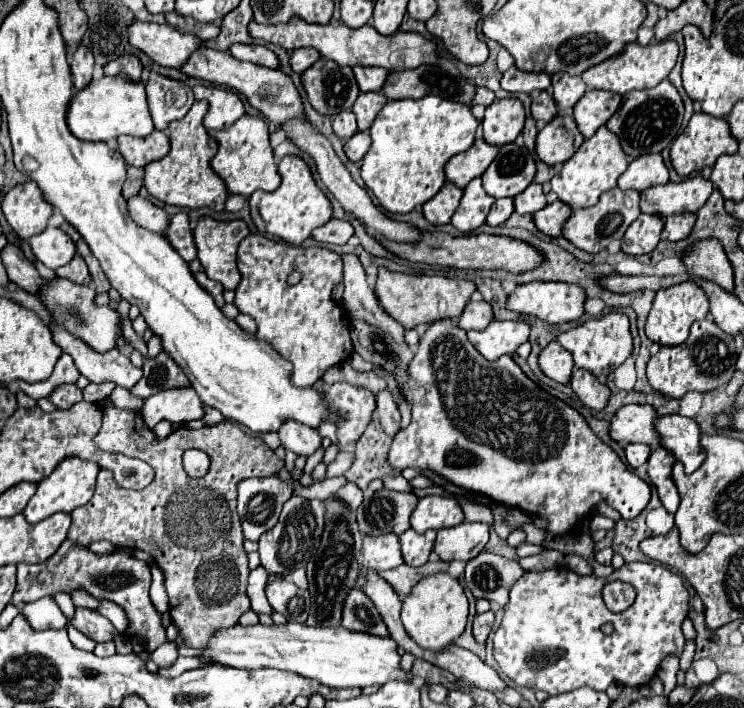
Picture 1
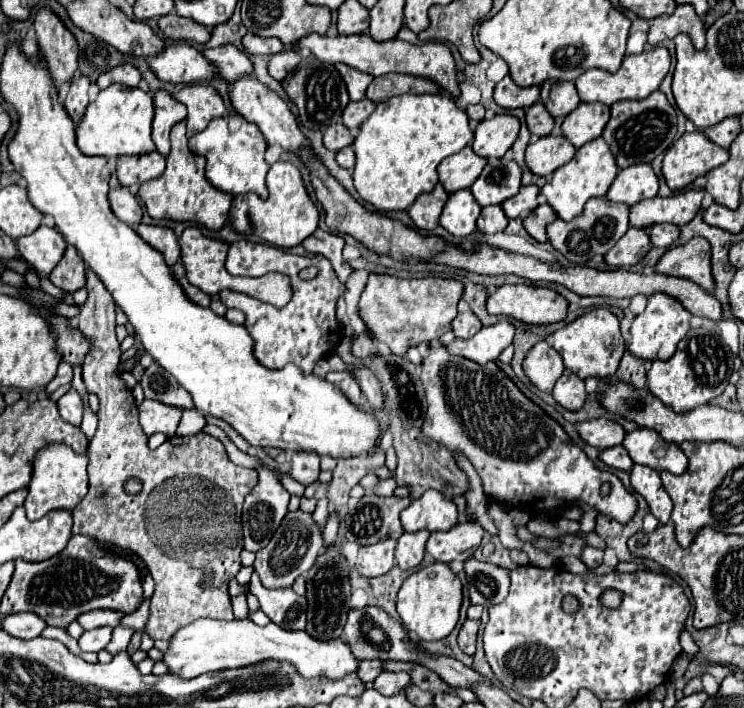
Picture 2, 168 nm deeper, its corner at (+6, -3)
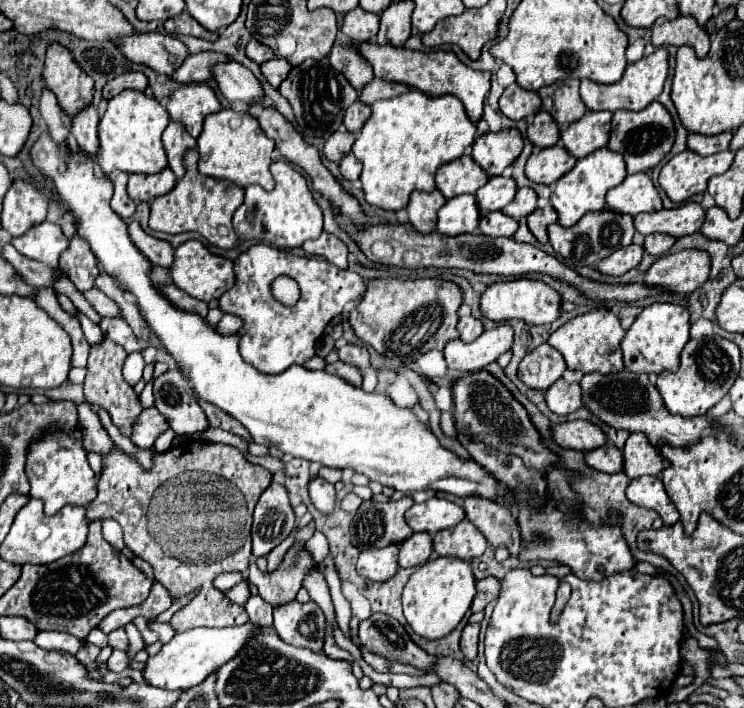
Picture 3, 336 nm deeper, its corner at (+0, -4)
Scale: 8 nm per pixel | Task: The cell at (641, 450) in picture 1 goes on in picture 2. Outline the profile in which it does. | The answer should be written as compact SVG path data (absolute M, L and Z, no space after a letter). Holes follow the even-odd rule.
M615 445L615 447L609 447L609 449L601 451L601 453L599 453L599 459L601 459L605 465L613 467L613 469L629 471L629 469L633 467L633 461L629 459L629 455L627 455L627 451L625 451L623 445Z

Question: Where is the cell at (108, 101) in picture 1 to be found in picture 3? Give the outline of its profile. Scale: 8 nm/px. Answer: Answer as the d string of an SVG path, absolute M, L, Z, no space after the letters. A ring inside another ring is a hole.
M123 90L107 104L105 114L99 118L99 150L93 160L105 174L123 170L131 174L157 174L167 166L167 156L161 144L161 134L169 124L169 112L143 92Z

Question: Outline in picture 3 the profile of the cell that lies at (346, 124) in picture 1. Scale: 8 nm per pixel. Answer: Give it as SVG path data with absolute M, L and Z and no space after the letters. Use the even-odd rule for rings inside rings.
M333 132L331 138L325 142L325 156L333 162L339 162L345 154L351 152L351 146L355 142L355 136L351 132Z

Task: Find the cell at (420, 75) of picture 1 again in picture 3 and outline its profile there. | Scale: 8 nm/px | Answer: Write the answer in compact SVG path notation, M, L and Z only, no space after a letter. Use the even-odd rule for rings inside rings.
M375 78L373 82L369 82L369 84L363 88L359 100L365 102L365 104L373 104L373 102L377 102L377 100L401 96L401 94L405 94L405 92L409 92L409 90L411 90L411 86L407 86L407 84L401 84L401 82L387 82L387 80Z

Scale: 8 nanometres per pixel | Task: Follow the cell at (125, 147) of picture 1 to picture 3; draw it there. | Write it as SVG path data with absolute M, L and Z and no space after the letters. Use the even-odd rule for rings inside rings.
M165 168L159 176L129 176L127 192L135 202L151 202L175 186L175 174Z

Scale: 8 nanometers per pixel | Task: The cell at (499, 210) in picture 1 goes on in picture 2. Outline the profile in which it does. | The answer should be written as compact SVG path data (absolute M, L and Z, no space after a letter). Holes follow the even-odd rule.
M485 207L481 209L481 215L477 219L477 229L485 235L495 235L499 231L505 231L509 219L505 217L501 207Z

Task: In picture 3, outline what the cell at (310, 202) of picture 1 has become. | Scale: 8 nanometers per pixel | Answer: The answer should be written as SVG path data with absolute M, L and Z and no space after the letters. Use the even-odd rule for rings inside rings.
M281 160L271 164L271 174L275 178L275 188L271 192L265 192L257 186L249 186L243 204L233 216L233 228L239 240L267 242L277 248L297 248L305 240L319 238L319 234L323 232L323 212L313 200L307 180Z

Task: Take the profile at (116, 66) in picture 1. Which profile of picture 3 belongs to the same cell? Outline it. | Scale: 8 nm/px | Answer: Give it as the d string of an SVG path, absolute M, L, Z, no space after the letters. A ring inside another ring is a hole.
M127 72L121 76L115 76L111 82L103 88L103 98L111 98L123 90L145 90L147 88L147 76L143 72Z

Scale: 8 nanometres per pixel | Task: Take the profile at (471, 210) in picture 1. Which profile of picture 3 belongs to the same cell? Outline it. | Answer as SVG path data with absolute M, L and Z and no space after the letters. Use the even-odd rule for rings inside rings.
M461 194L445 202L439 210L437 230L447 236L459 236L465 232L477 232L479 228L479 206L473 194Z

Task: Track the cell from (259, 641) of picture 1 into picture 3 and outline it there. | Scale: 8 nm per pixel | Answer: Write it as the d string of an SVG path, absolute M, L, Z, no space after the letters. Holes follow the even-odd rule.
M245 622L231 628L193 628L191 632L175 634L167 644L163 644L157 656L149 656L143 674L153 686L167 690L189 690L191 686L201 684L207 676L217 672L223 664L227 664L227 660L233 660L233 656L237 656L239 650L247 646L247 640L251 640L257 630L257 624Z

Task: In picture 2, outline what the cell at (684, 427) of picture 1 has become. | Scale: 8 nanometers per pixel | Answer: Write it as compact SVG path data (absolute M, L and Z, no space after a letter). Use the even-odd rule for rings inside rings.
M635 429L625 435L623 447L627 449L629 457L635 465L645 465L655 471L669 471L669 473L683 473L687 467L687 457L675 443L665 443L653 429Z

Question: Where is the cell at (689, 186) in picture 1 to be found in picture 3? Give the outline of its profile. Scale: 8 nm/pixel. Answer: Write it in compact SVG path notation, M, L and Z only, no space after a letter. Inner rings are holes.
M683 202L677 208L671 210L659 210L659 212L645 212L643 216L635 216L635 228L641 234L653 234L653 232L665 232L675 238L693 234L701 228L705 216L705 208L699 202Z

